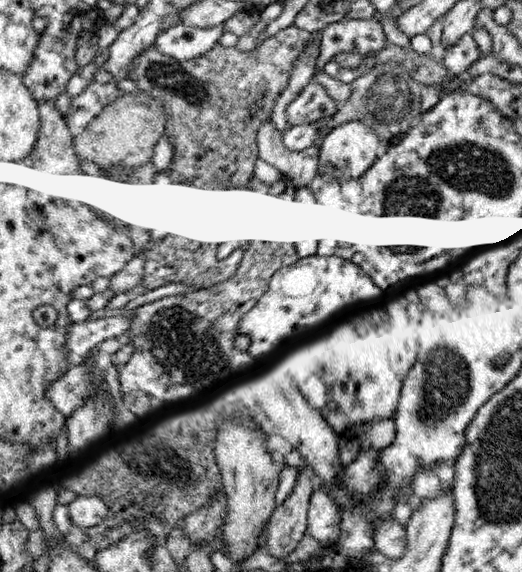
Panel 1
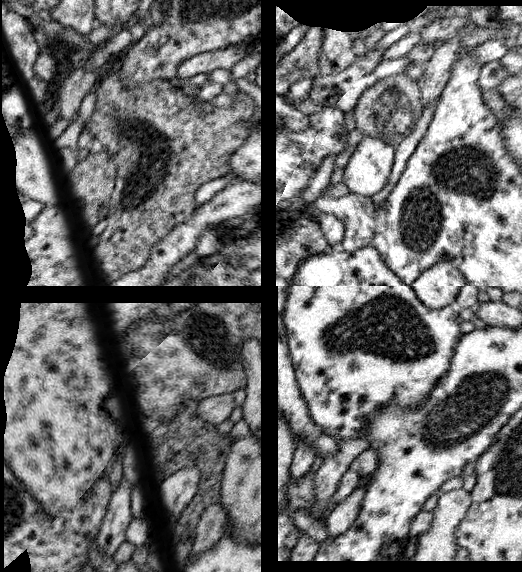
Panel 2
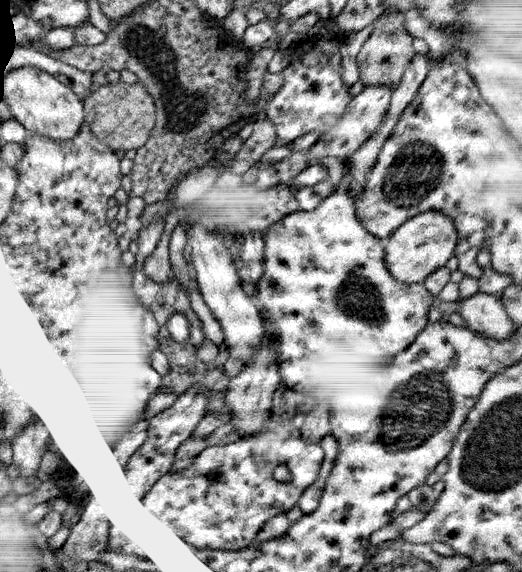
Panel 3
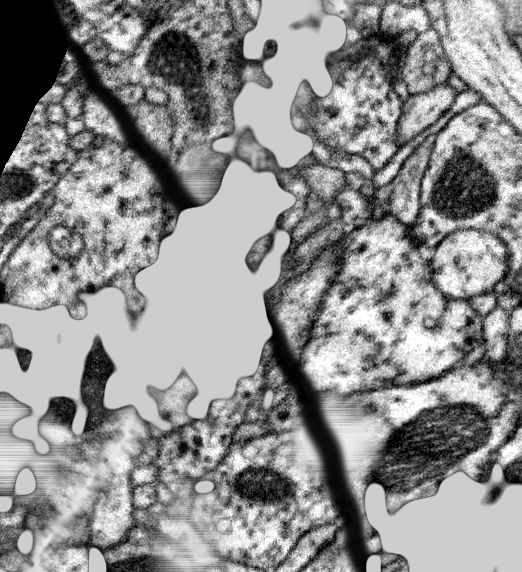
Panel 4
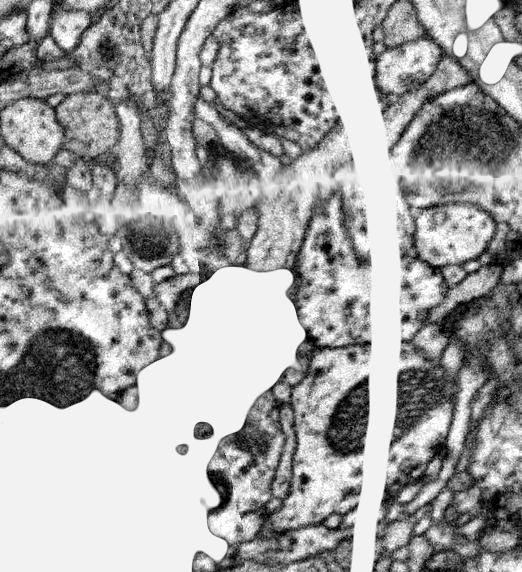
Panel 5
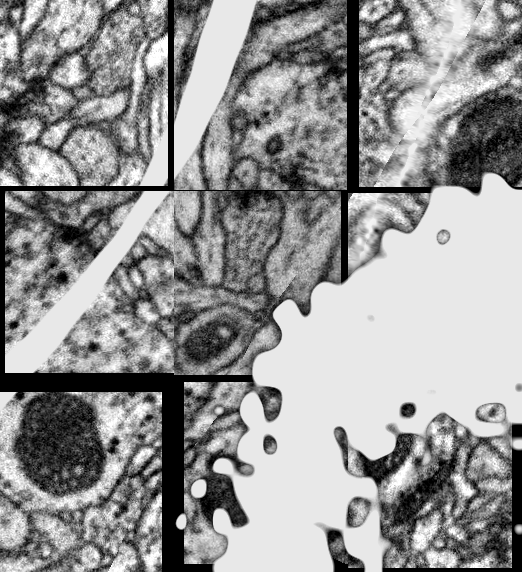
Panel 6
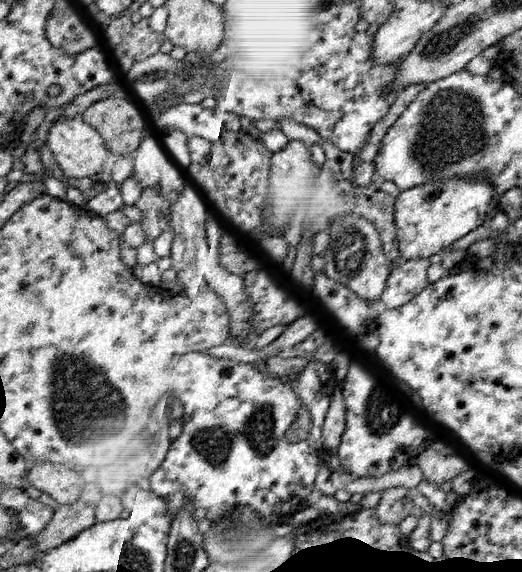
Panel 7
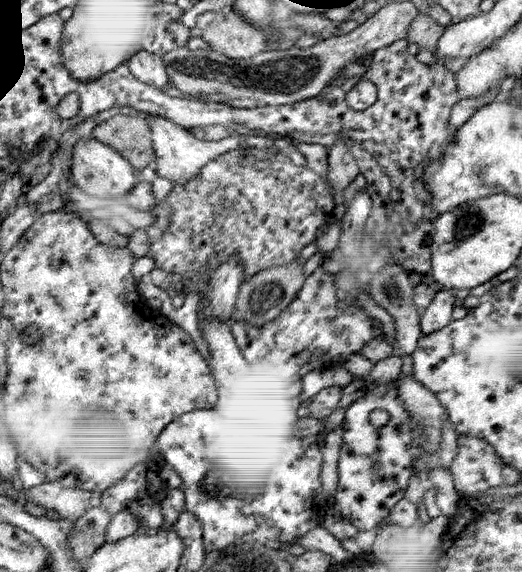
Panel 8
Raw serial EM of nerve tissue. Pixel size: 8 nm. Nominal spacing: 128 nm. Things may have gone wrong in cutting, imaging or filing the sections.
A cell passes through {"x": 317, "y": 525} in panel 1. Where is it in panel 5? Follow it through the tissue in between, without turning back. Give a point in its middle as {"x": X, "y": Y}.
{"x": 281, "y": 484}

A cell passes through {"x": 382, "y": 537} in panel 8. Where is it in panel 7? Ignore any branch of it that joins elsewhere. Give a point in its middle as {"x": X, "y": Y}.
{"x": 397, "y": 504}

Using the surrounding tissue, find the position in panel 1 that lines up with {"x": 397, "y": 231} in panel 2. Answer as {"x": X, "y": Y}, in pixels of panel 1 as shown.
{"x": 378, "y": 209}

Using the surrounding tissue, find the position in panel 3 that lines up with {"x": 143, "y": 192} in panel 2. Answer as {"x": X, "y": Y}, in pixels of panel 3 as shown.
{"x": 187, "y": 124}

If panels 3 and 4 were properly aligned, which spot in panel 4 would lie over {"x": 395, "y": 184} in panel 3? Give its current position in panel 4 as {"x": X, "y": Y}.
{"x": 437, "y": 202}

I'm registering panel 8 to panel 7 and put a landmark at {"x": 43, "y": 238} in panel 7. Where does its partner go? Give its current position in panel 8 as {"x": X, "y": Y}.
{"x": 54, "y": 249}

